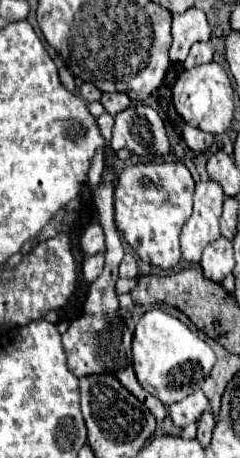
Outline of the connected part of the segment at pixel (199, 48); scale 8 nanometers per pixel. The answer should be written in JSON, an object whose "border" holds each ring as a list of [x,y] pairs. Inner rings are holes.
{"border":[[[206,42],[194,44],[194,46],[190,48],[190,54],[188,54],[186,62],[184,62],[184,68],[192,68],[192,66],[196,66],[196,64],[212,62],[212,54],[214,54],[214,50],[212,50],[210,44],[206,44]]]}

